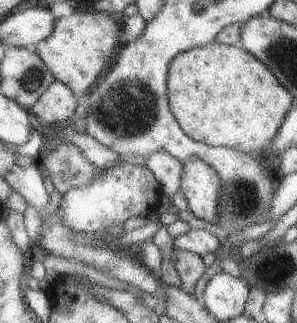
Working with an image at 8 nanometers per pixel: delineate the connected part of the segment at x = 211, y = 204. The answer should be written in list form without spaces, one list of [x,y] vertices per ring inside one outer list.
[[[191,157],[182,161],[182,175],[178,186],[185,197],[189,212],[202,222],[216,224],[221,181],[209,165]]]

